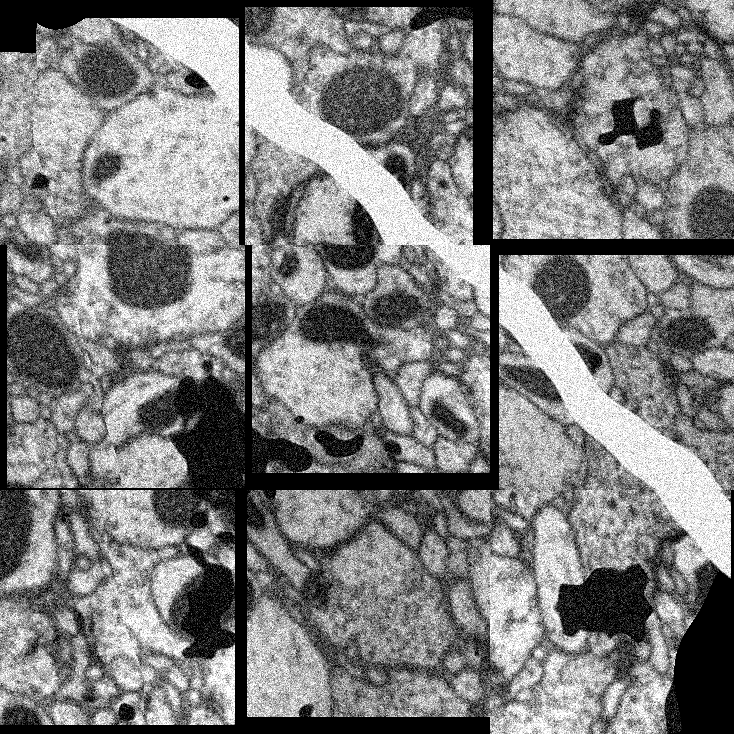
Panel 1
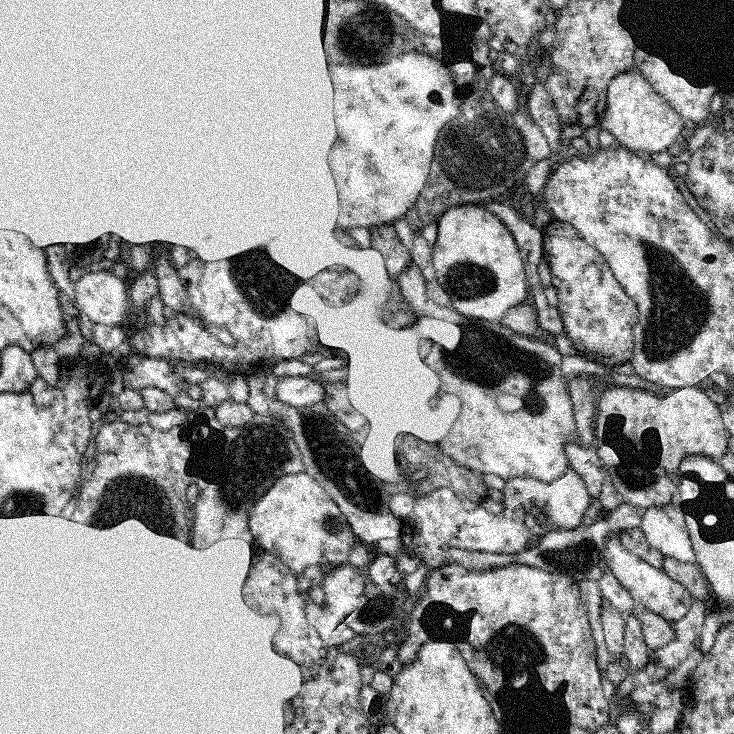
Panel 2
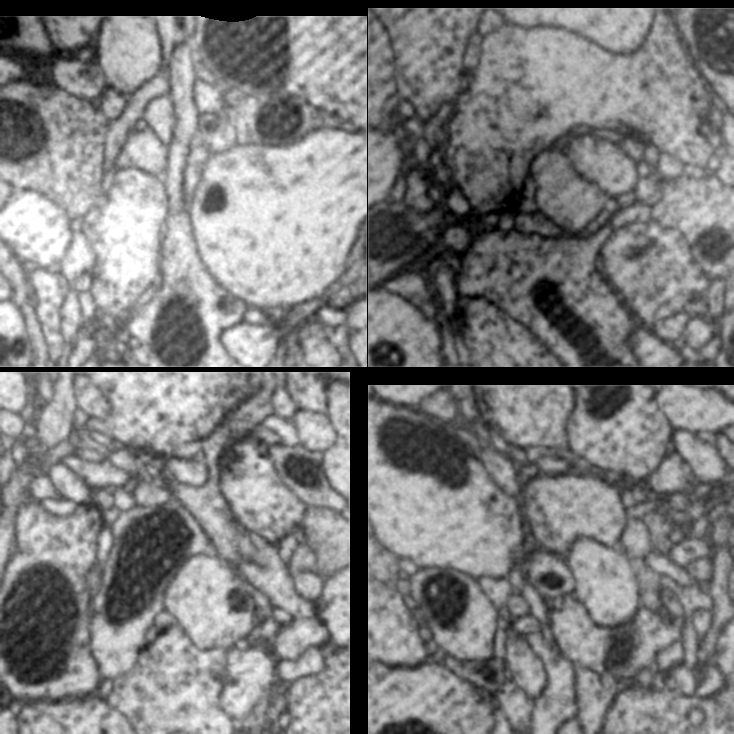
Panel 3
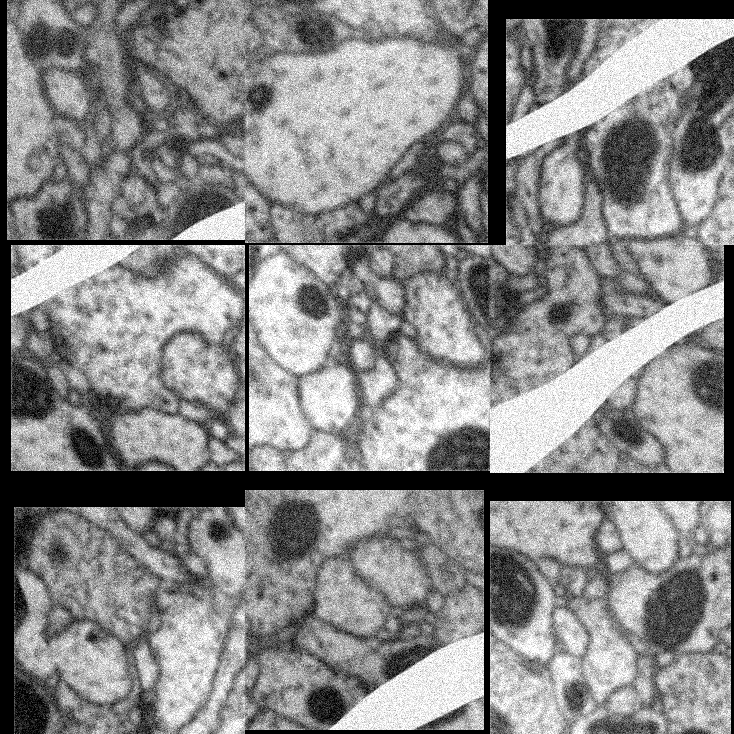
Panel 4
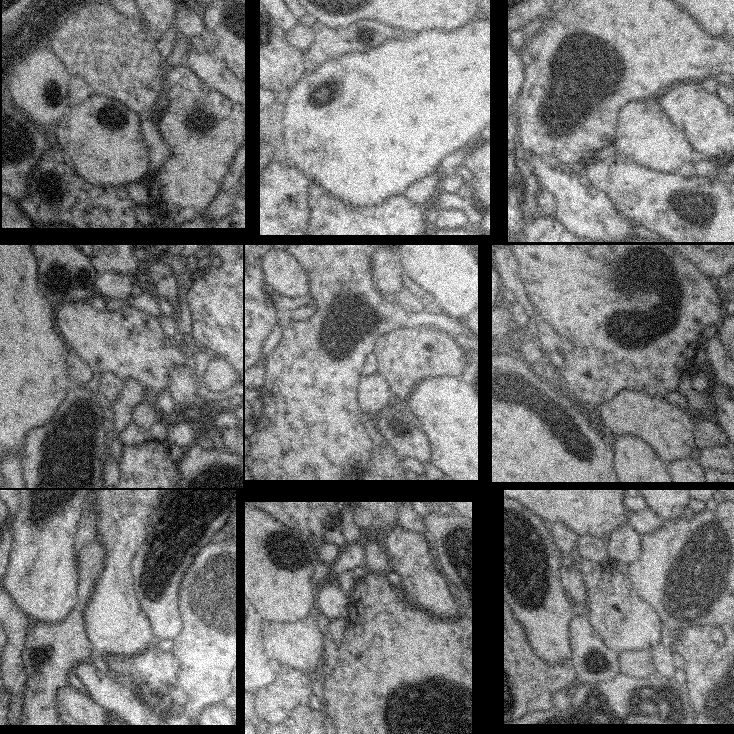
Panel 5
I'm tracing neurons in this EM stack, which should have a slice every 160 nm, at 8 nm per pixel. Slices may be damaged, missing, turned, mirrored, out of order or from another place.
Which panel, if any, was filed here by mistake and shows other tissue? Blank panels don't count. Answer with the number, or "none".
none

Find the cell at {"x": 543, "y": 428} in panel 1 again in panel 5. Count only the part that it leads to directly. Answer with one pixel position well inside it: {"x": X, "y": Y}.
{"x": 670, "y": 431}

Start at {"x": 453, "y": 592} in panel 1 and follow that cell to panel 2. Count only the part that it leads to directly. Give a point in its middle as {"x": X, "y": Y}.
{"x": 658, "y": 632}

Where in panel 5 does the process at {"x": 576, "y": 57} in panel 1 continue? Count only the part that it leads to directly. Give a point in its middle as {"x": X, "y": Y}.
{"x": 644, "y": 133}

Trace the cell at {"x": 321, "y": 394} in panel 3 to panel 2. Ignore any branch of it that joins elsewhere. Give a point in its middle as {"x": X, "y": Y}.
{"x": 258, "y": 282}

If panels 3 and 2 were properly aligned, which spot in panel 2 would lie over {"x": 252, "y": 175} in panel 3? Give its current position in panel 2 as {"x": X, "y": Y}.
{"x": 347, "y": 93}

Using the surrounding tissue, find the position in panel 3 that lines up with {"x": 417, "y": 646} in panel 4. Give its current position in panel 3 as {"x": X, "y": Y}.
{"x": 645, "y": 245}

